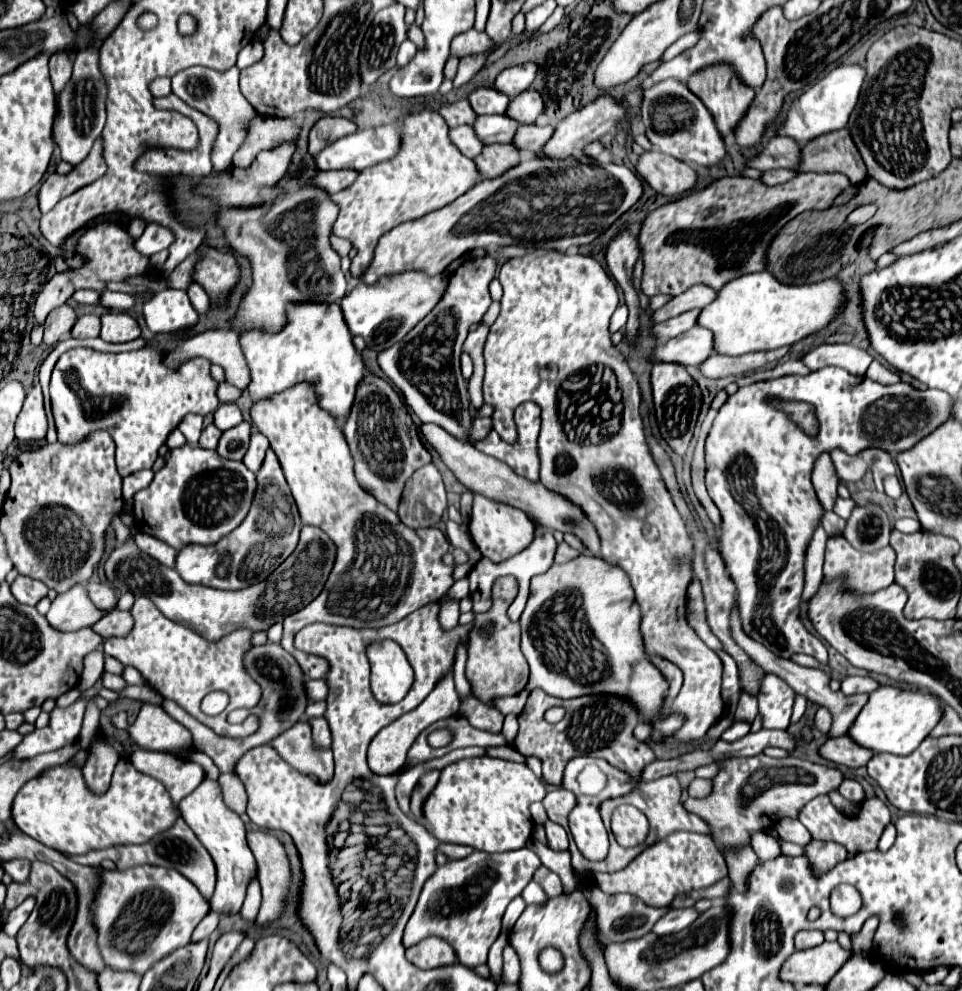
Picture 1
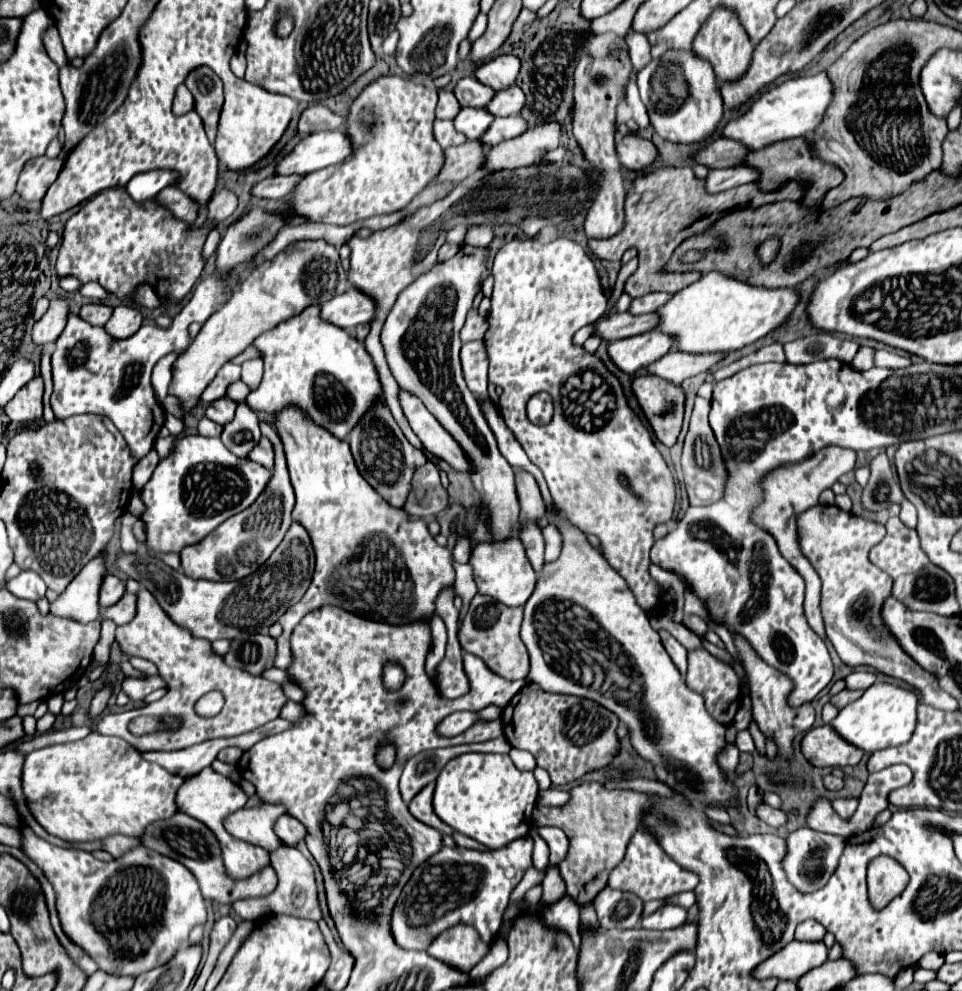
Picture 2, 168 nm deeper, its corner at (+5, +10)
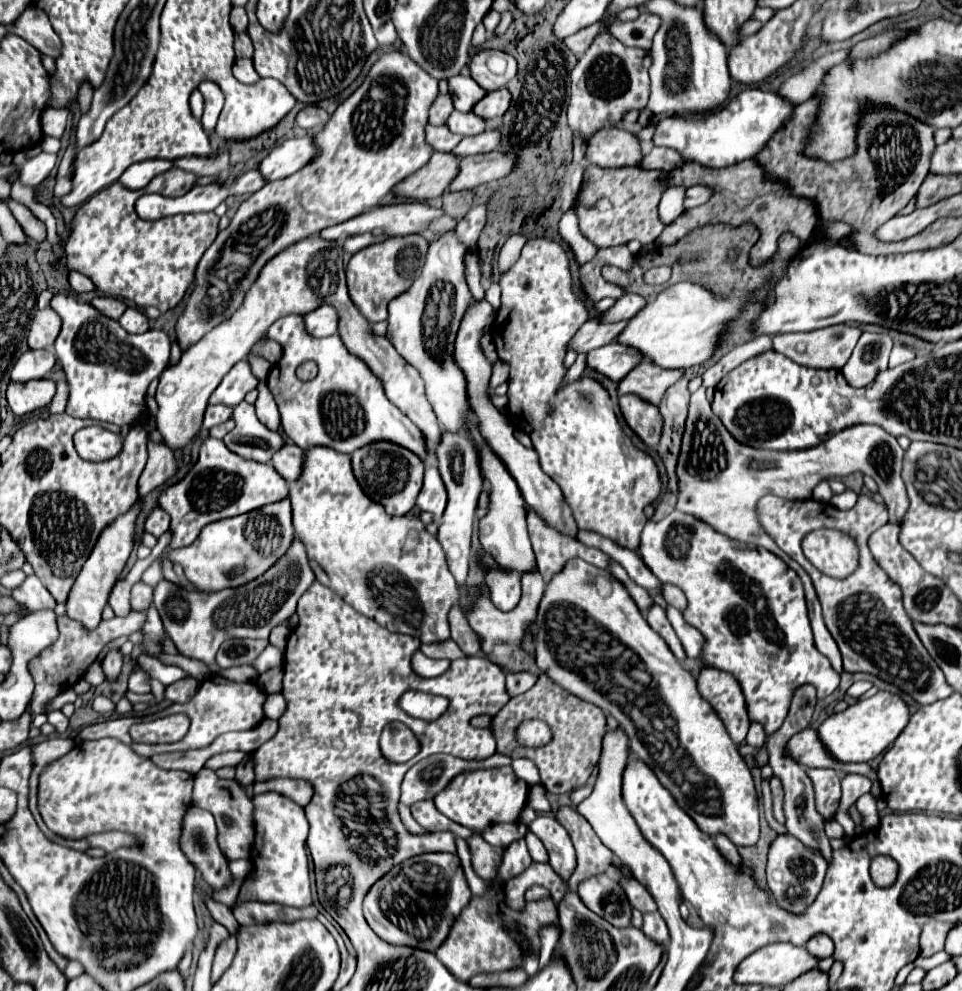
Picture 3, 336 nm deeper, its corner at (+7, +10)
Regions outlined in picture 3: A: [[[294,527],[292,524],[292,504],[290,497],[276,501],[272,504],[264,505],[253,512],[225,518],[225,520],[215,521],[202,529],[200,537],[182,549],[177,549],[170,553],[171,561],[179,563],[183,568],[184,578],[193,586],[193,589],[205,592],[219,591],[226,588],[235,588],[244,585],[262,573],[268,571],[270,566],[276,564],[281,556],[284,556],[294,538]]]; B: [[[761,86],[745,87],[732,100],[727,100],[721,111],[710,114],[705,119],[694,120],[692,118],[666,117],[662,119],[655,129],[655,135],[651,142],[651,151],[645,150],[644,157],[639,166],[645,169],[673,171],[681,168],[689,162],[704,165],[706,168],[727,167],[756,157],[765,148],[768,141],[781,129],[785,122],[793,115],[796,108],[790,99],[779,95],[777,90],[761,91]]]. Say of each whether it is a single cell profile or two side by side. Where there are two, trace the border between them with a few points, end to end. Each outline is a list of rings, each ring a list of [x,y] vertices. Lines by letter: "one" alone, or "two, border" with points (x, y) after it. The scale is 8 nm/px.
A: one
B: two, border (651, 145), (664, 145), (674, 148), (690, 161)

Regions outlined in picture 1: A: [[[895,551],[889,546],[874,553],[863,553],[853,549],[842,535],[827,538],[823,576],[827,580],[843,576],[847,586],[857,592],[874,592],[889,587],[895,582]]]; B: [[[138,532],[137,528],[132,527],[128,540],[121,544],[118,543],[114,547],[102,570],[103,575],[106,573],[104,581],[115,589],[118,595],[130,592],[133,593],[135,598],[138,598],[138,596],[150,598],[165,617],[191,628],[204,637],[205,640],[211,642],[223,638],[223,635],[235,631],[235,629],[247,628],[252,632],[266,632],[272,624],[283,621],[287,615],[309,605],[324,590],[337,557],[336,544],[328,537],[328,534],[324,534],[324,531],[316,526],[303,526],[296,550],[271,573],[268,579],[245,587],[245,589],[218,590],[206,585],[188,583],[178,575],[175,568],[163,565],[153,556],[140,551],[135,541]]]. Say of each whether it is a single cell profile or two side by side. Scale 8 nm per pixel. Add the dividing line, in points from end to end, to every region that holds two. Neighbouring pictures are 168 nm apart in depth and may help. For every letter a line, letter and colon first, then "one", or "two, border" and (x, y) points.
A: one
B: one

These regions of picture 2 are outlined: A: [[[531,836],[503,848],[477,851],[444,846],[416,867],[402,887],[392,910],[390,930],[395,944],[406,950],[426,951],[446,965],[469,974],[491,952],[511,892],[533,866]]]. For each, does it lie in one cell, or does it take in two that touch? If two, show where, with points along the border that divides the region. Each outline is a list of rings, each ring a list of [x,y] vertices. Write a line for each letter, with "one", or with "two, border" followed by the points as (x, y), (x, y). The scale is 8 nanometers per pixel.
A: two, border (491, 942), (484, 940), (471, 924), (460, 923), (441, 932), (427, 951)

